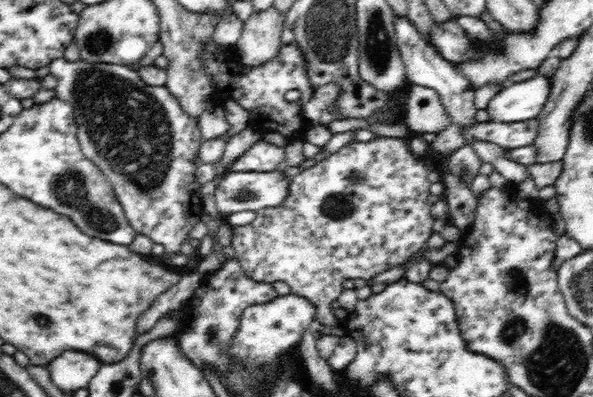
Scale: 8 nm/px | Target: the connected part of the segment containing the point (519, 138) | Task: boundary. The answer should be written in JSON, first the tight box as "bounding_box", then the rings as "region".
{"bounding_box":[461,119,538,149],"region":[[[537,119],[523,122],[500,123],[498,121],[476,122],[470,127],[461,126],[464,143],[472,146],[474,141],[489,141],[504,149],[516,149],[533,145],[538,133]]]}

